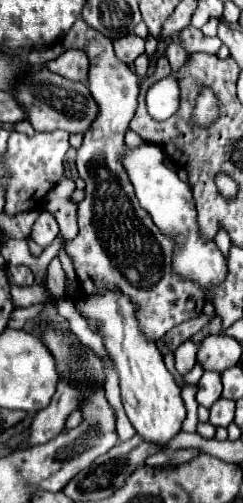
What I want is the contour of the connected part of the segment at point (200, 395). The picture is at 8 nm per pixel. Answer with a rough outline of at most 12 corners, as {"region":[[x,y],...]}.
{"region":[[204,371],[196,401],[212,407],[222,395],[220,373]]}

